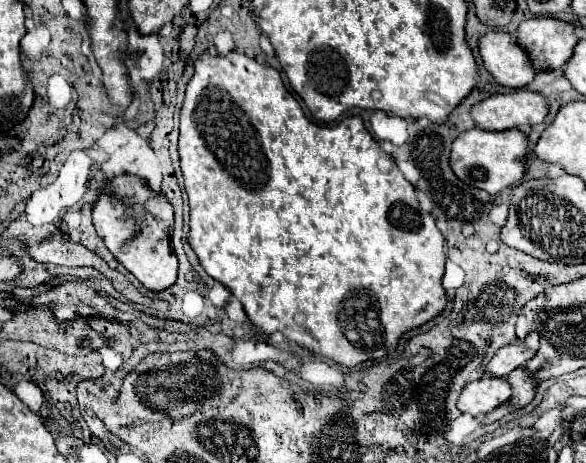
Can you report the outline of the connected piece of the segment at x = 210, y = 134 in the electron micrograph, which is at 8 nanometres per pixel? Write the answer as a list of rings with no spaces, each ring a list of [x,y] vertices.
[[[204,52],[204,54],[196,60],[194,68],[196,68],[196,72],[194,72],[194,76],[190,78],[190,82],[188,82],[188,86],[186,86],[184,104],[182,104],[182,110],[180,110],[180,140],[178,140],[180,166],[182,166],[182,174],[184,174],[184,188],[186,188],[188,204],[190,204],[190,238],[188,238],[188,242],[190,242],[190,246],[192,246],[192,250],[196,252],[196,256],[198,256],[202,268],[204,268],[214,280],[222,282],[222,284],[232,292],[234,298],[240,300],[240,304],[244,306],[244,312],[248,314],[248,318],[252,320],[254,326],[258,326],[264,334],[282,332],[290,342],[296,342],[298,346],[308,348],[312,354],[322,356],[322,358],[330,358],[330,360],[334,360],[334,362],[338,362],[338,364],[342,364],[342,366],[354,368],[354,366],[358,366],[358,364],[362,364],[362,362],[366,362],[366,360],[378,360],[378,358],[382,358],[382,356],[394,352],[396,346],[398,346],[398,342],[400,342],[400,338],[402,338],[408,330],[418,328],[418,326],[430,322],[432,318],[436,318],[440,312],[444,312],[446,302],[448,302],[446,290],[442,288],[442,274],[444,274],[444,262],[446,262],[444,236],[442,236],[440,230],[436,228],[436,222],[434,222],[434,218],[430,216],[430,212],[426,212],[426,210],[420,208],[414,186],[402,176],[402,172],[398,170],[398,166],[394,164],[394,160],[380,148],[380,144],[378,144],[378,142],[372,138],[372,134],[364,128],[360,116],[342,118],[338,124],[332,124],[332,126],[318,126],[318,124],[310,122],[310,120],[304,116],[304,112],[302,112],[302,108],[300,108],[300,104],[298,104],[298,100],[296,100],[296,98],[286,90],[286,86],[282,84],[282,78],[280,78],[278,70],[274,70],[274,68],[270,68],[270,66],[262,66],[262,64],[258,64],[254,58],[248,58],[248,56],[242,54],[242,52],[230,52],[228,56],[218,56],[218,54],[216,54],[216,56],[210,56],[208,52]]]

